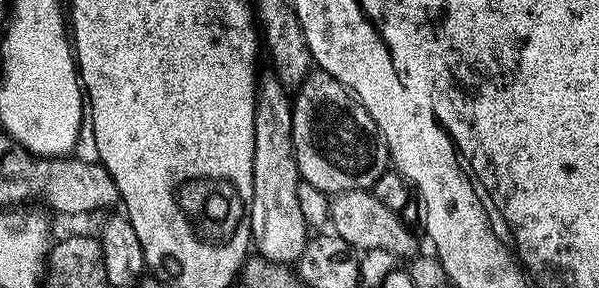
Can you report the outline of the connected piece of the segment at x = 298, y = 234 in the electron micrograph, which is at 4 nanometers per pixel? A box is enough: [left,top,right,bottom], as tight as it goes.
[251,73,309,263]

